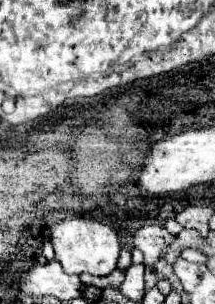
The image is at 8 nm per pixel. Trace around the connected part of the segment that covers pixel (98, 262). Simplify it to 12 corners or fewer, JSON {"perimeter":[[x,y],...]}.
{"perimeter":[[65,218],[51,228],[67,274],[107,276],[121,242],[97,220]]}

